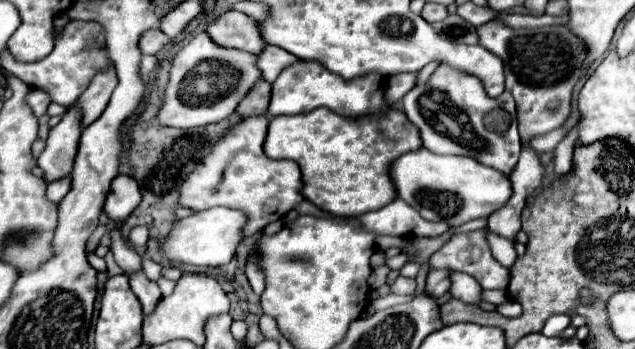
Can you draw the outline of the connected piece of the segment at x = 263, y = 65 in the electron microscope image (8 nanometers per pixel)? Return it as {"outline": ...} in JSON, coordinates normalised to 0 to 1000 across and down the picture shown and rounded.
{"outline":[[[419,132],[409,155],[406,155],[406,195],[413,206],[413,218],[428,235],[438,223],[441,201],[457,189],[457,178],[466,178],[466,160],[438,138],[438,132]]]}

